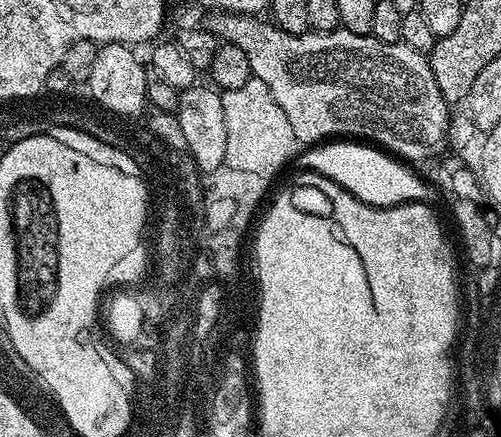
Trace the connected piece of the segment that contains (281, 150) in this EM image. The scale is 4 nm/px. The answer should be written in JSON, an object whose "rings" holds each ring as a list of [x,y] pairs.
{"rings":[[[248,80],[246,86],[238,86],[238,90],[223,93],[224,109],[226,110],[226,158],[225,164],[236,167],[237,170],[247,169],[248,172],[277,172],[281,171],[284,163],[291,161],[298,152],[298,141],[294,130],[290,130],[290,121],[282,114],[282,106],[274,102],[270,90],[261,80]]]}

